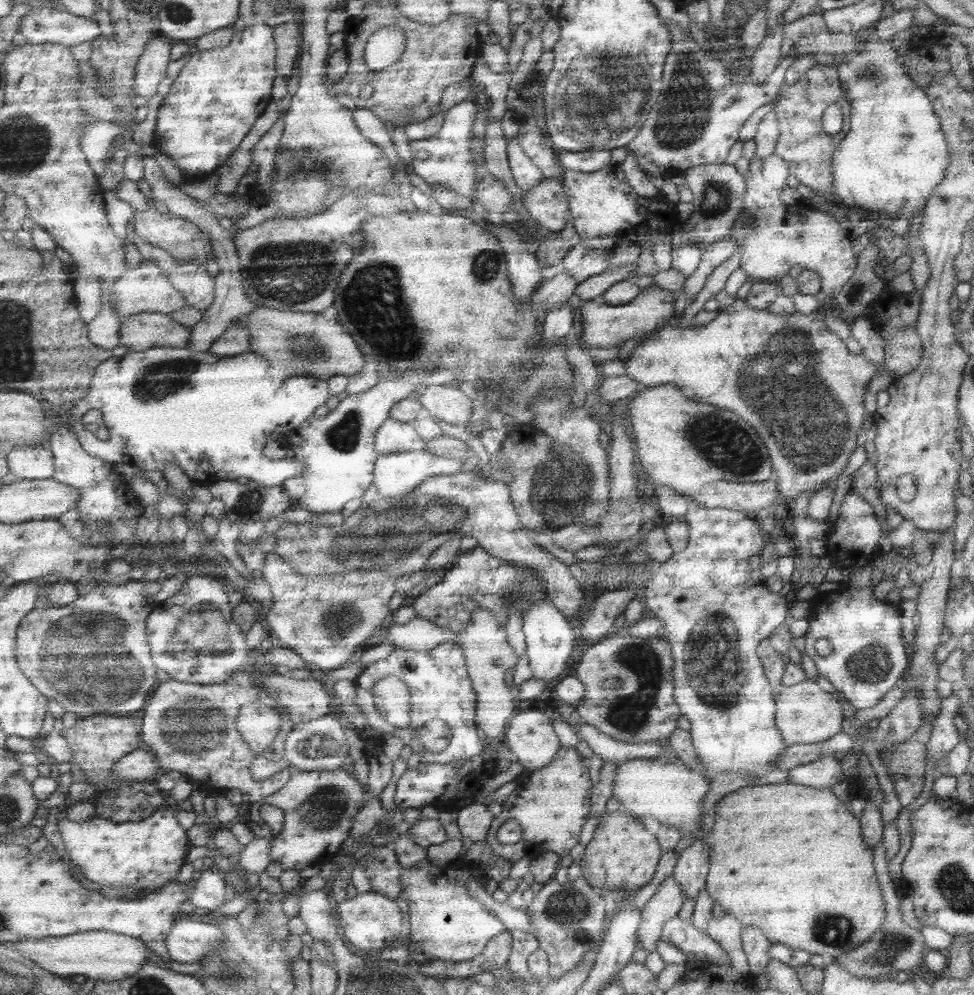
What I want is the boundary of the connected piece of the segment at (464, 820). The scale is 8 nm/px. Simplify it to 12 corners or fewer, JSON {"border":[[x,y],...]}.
{"border":[[473,801],[457,812],[463,838],[487,840],[492,822],[486,806]]}

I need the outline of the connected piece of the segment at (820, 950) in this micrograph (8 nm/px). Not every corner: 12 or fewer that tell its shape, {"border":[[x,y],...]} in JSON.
{"border":[[746,785],[703,838],[724,914],[827,960],[885,919],[828,788]]}

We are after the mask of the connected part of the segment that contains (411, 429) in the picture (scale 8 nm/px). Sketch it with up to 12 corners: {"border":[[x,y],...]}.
{"border":[[392,415],[378,431],[381,455],[429,448],[415,421]]}

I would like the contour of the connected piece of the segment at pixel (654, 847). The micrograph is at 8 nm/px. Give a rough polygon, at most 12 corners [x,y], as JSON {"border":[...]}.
{"border":[[621,810],[600,818],[582,878],[637,890],[656,872],[654,833]]}

